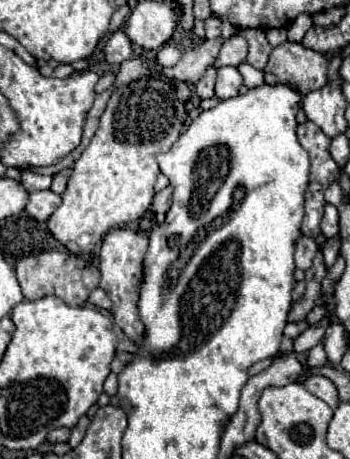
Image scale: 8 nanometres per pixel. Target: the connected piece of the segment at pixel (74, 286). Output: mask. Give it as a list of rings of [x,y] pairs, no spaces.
[[[46,251],[32,257],[24,257],[16,265],[16,275],[22,287],[24,299],[34,301],[46,295],[58,295],[70,307],[84,305],[88,295],[98,287],[98,279],[100,279],[100,271],[92,263],[86,263],[84,259],[72,253],[60,253],[60,251]]]

